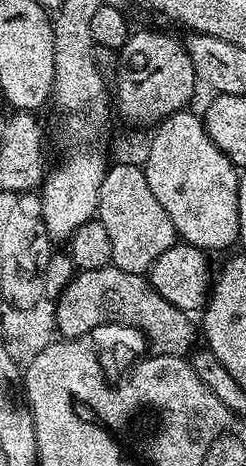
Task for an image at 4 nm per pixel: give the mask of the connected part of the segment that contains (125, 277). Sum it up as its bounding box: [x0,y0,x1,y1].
[55,266,199,358]

